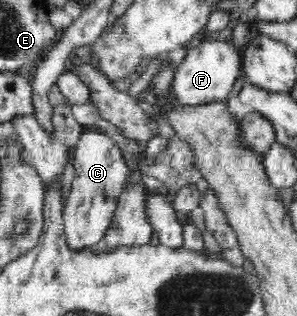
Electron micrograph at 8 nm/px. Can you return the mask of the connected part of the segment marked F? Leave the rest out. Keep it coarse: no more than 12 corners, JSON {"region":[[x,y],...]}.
{"region":[[223,34],[188,50],[173,102],[224,101],[244,77],[242,49]]}

